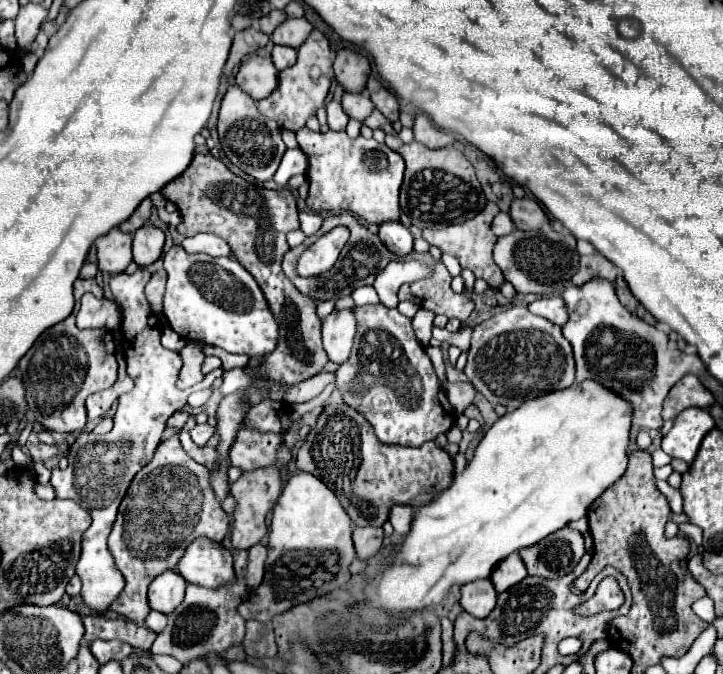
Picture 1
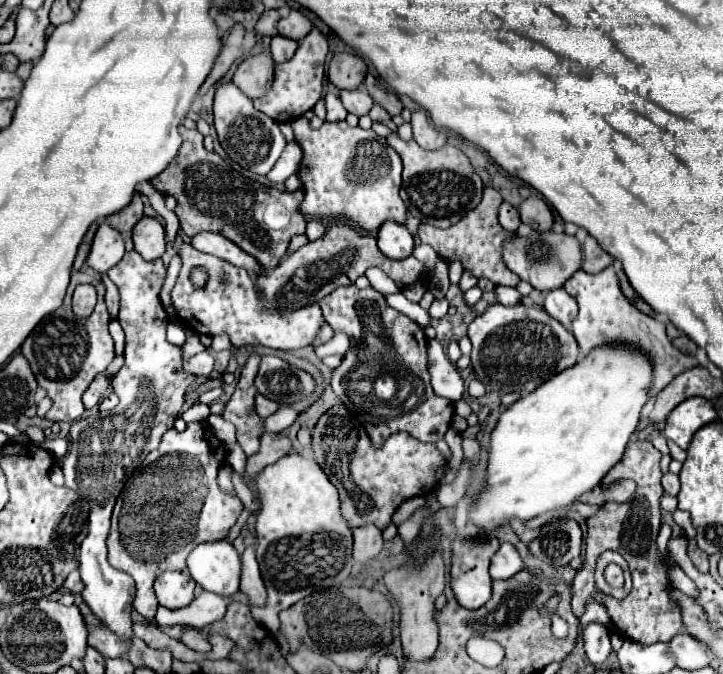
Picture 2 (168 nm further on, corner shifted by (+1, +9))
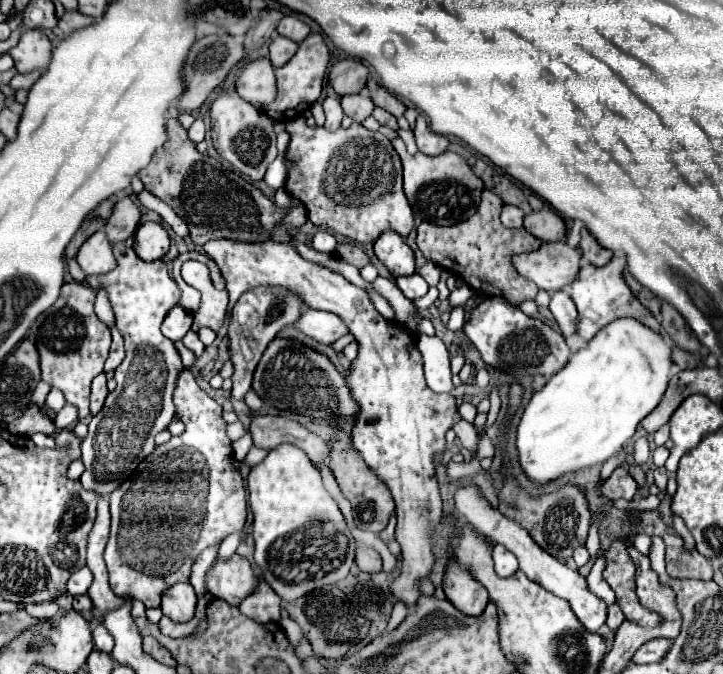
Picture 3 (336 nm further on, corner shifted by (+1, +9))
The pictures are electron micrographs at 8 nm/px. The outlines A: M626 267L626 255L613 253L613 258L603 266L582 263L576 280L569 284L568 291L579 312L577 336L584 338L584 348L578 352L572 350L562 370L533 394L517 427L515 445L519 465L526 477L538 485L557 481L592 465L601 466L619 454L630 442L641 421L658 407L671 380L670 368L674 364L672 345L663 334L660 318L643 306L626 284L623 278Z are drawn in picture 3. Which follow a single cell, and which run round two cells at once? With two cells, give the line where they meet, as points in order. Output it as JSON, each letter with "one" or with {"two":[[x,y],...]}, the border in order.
{"A":{"two":[[662,333],[645,325],[639,319],[622,316],[608,322],[584,342]]}}

